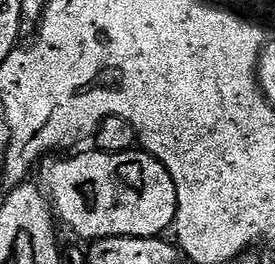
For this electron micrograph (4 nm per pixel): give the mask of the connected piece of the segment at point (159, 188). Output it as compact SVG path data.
M89 149L84 151L81 155L72 155L69 159L60 159L57 163L52 163L44 171L44 187L52 194L52 203L56 206L56 215L64 223L69 223L72 226L72 231L76 235L81 235L84 241L91 241L94 239L105 239L106 237L118 237L125 235L126 237L142 237L143 239L155 239L165 234L164 230L171 228L176 222L176 190L174 189L174 181L170 177L167 169L160 164L153 155L148 154L143 149L133 149L126 153L106 153L105 151L98 151Z

